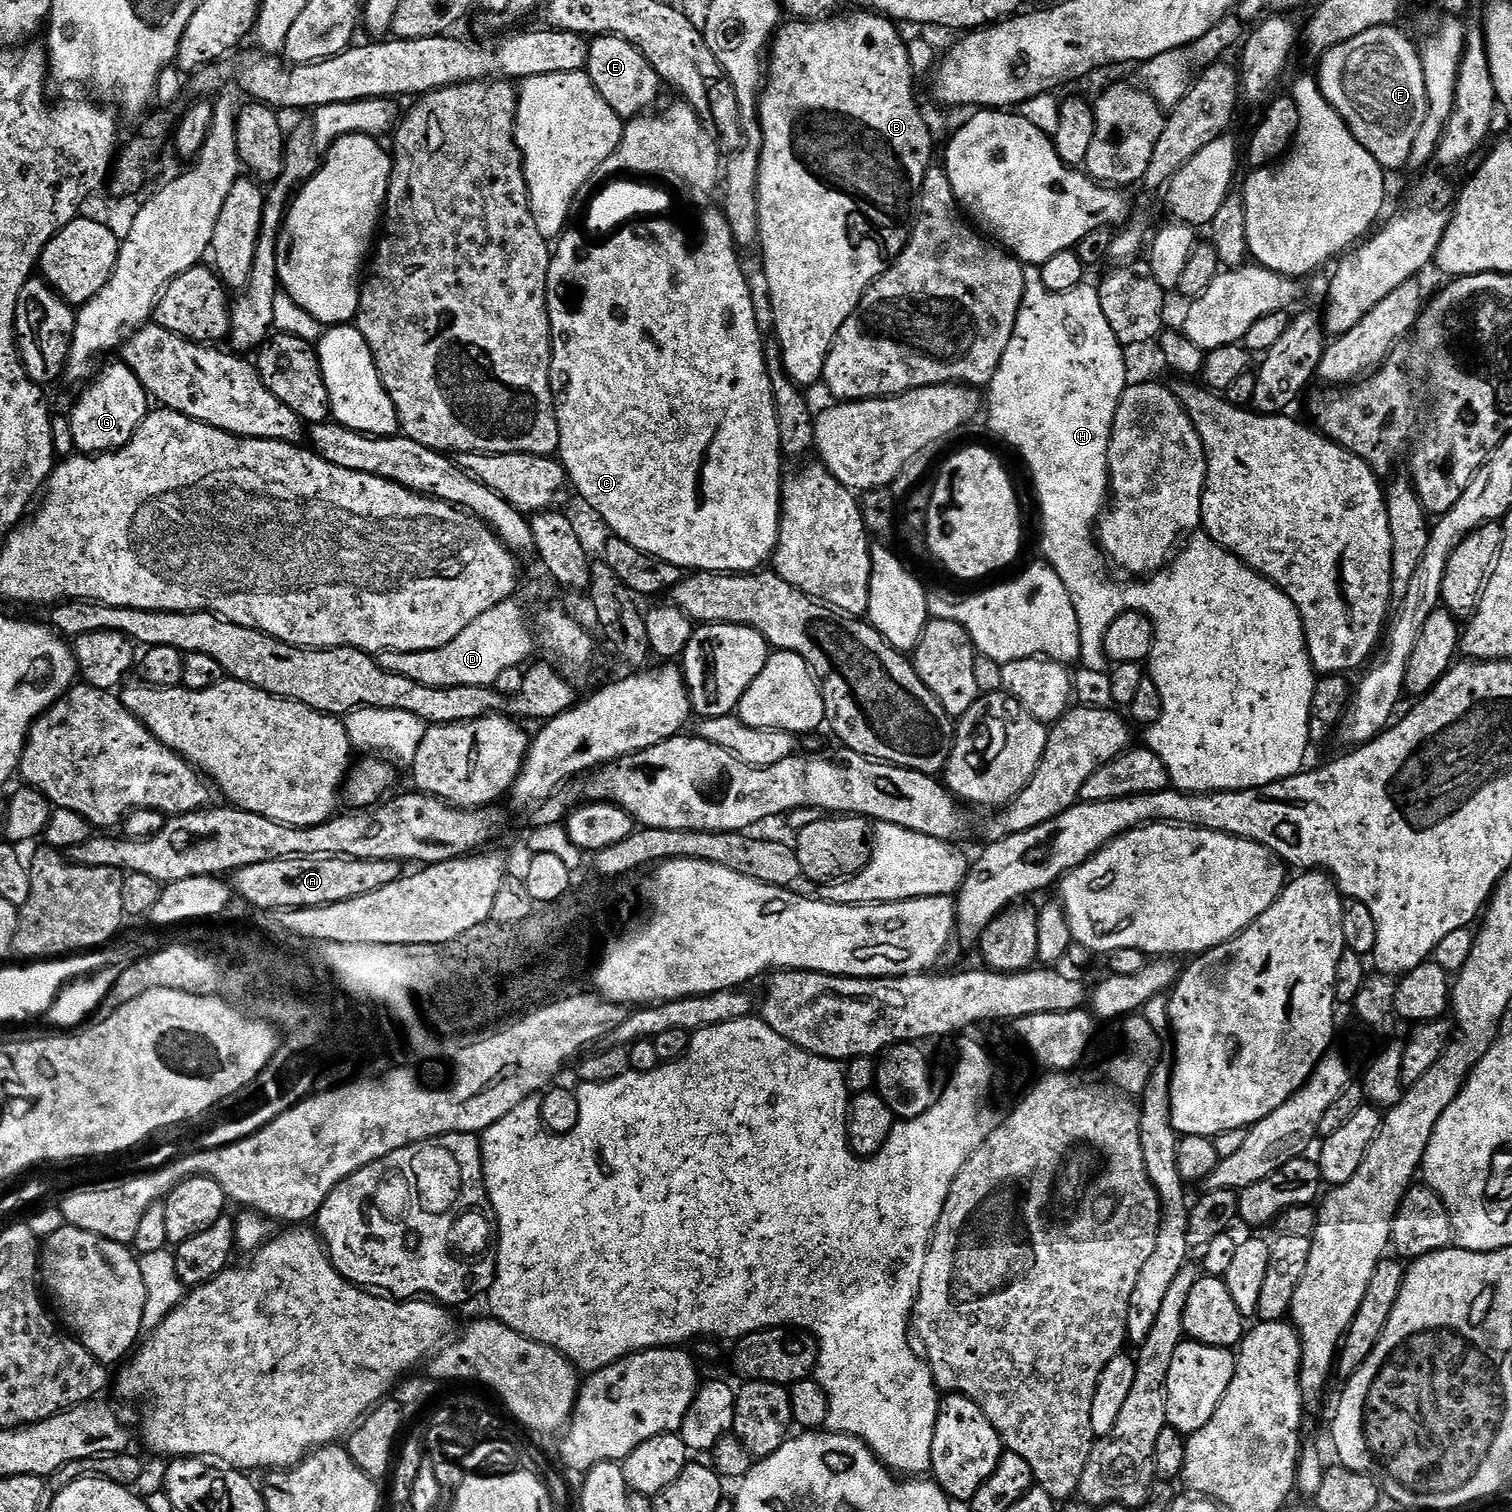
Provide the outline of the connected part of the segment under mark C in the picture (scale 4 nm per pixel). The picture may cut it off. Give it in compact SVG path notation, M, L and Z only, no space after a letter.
M708 216L708 236L704 236L704 248L690 250L684 248L684 240L676 228L668 228L668 224L647 225L640 236L634 238L614 238L609 248L595 248L591 250L592 241L581 235L579 231L565 231L557 237L553 243L552 261L550 271L547 274L548 302L547 312L552 327L552 361L550 362L550 382L552 383L552 399L556 406L556 421L560 431L560 446L558 459L563 464L568 479L574 487L574 492L581 496L602 519L608 523L608 532L611 535L630 542L630 546L638 546L646 554L654 554L654 558L662 558L666 562L674 562L674 566L691 570L692 572L735 572L737 574L751 574L763 569L771 561L776 545L780 543L780 490L782 487L782 475L780 476L780 460L782 453L779 442L778 418L775 414L775 400L772 397L771 382L767 374L767 363L764 361L765 337L758 330L758 322L755 321L754 305L750 300L750 289L740 269L741 253L735 238L732 237L730 222L725 216Z

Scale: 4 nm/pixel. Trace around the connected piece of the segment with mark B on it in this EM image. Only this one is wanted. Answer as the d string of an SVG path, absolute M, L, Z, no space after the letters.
M856 10L853 16L833 15L831 18L811 22L785 23L770 41L770 55L766 60L766 83L758 97L760 112L760 169L758 170L758 218L760 234L758 248L764 259L766 276L770 282L770 298L773 300L774 340L780 344L781 360L785 374L796 385L820 384L826 358L836 340L838 330L860 305L868 288L892 266L902 250L914 223L914 205L920 187L926 178L932 160L932 132L916 105L916 92L912 89L914 73L908 57L908 44L900 37L901 30L892 20L873 11Z

